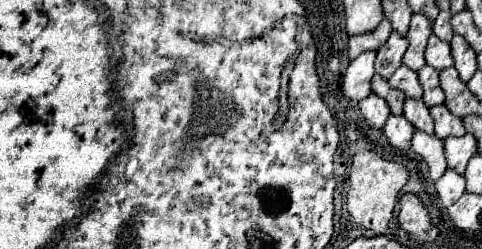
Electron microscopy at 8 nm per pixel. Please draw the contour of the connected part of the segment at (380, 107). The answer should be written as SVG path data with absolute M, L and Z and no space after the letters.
M369 94L367 98L363 98L359 102L359 110L363 112L363 118L367 120L367 124L377 128L377 130L381 130L385 126L387 118L391 114L389 106L379 96L375 96L375 94Z

